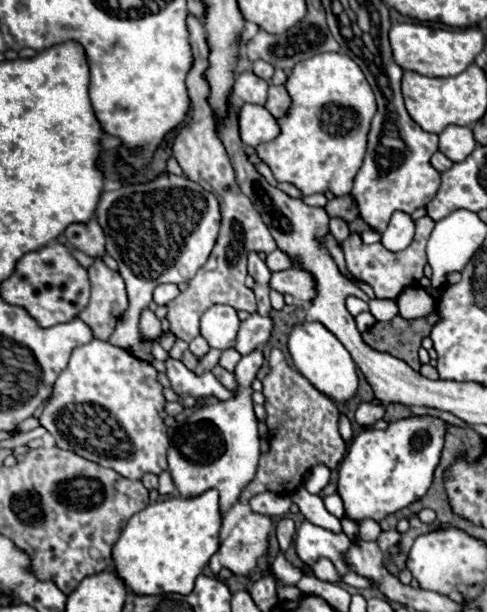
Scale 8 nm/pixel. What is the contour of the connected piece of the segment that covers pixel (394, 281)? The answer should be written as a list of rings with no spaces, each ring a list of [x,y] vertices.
[[[426,215],[426,217],[420,217],[416,221],[416,235],[414,235],[414,241],[410,243],[408,249],[400,251],[400,253],[390,253],[384,249],[382,243],[372,243],[372,245],[362,245],[360,241],[360,235],[352,233],[348,237],[348,241],[344,241],[342,245],[342,251],[344,251],[344,257],[346,257],[346,263],[348,263],[348,269],[354,277],[362,279],[364,283],[368,283],[374,291],[376,291],[376,297],[378,299],[396,299],[406,287],[410,285],[416,285],[422,277],[424,277],[424,265],[426,265],[426,241],[430,237],[434,229],[434,221]]]

